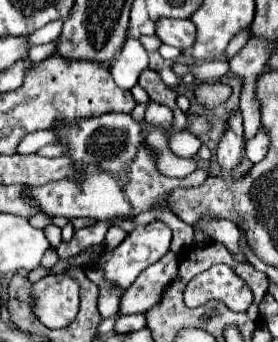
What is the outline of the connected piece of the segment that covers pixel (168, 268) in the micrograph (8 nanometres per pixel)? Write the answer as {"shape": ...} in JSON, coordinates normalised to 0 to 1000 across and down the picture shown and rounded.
{"shape":[[[601,734],[565,769],[514,787],[486,827],[442,857],[428,886],[428,921],[522,915],[572,886],[586,845],[622,822],[637,792],[637,746]]]}

